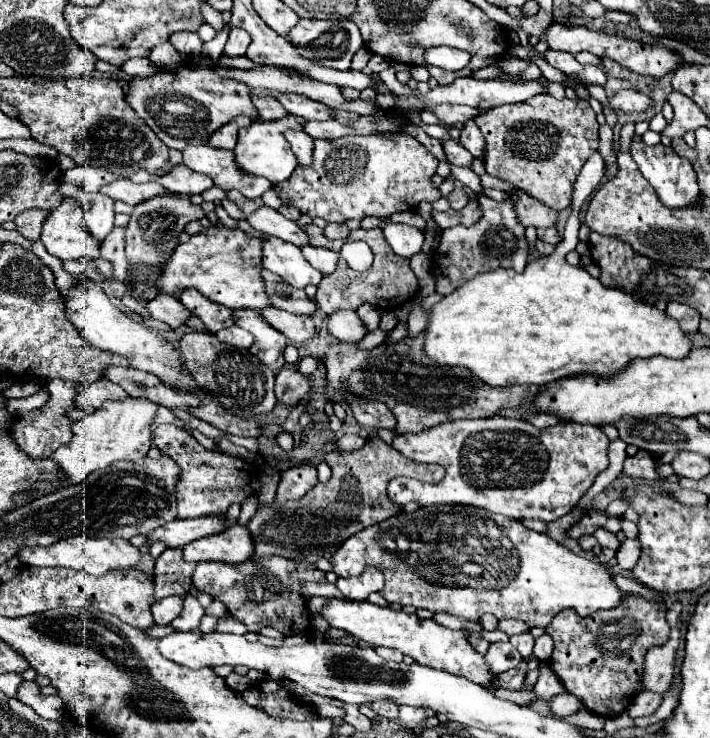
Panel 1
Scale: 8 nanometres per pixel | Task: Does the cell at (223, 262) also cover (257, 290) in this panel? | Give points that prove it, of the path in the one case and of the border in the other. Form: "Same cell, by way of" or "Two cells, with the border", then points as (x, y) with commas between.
Same cell, by way of (235, 283)

